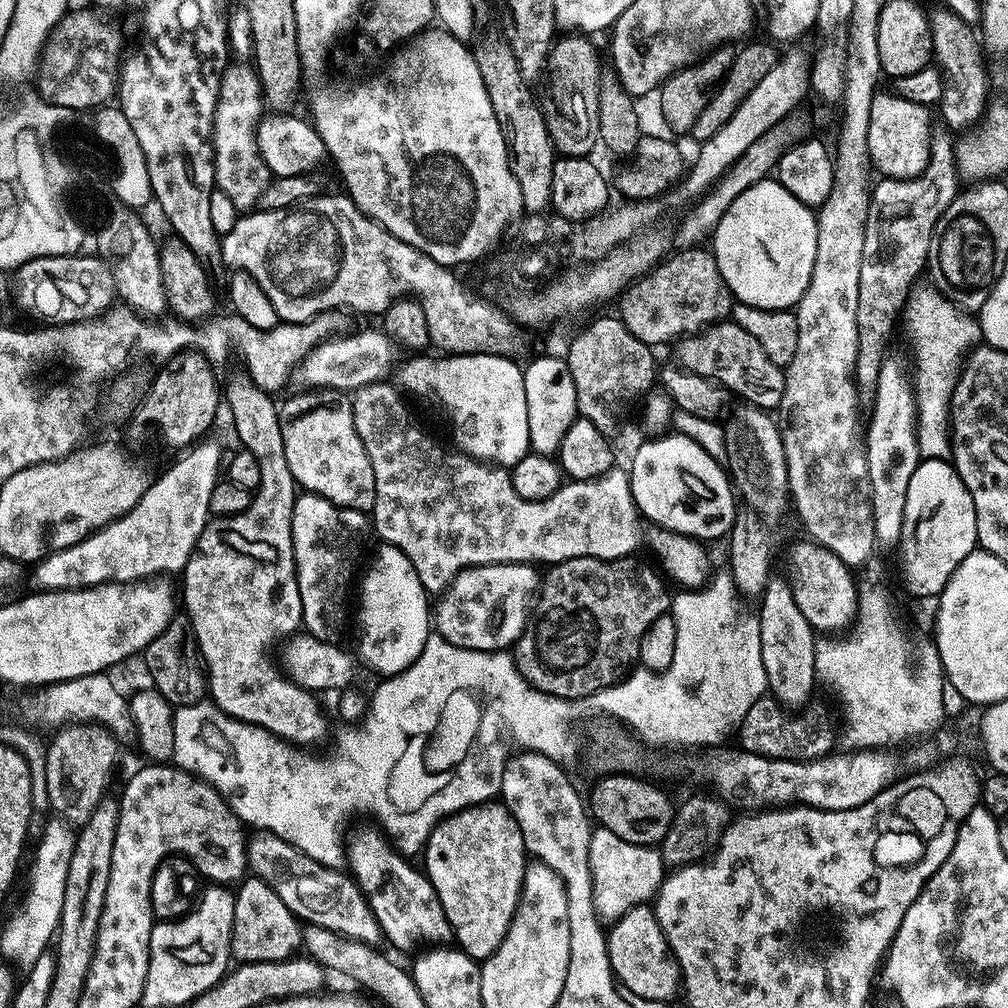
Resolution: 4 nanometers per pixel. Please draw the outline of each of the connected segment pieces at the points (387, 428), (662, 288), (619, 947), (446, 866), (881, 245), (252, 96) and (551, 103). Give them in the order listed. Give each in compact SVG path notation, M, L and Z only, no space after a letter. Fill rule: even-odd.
M388 383L367 384L351 393L354 430L358 438L362 438L366 458L370 458L374 470L376 505L370 516L376 519L379 539L394 545L410 558L425 592L443 592L461 570L479 564L519 564L541 560L544 566L551 566L583 556L622 560L631 557L635 553L632 551L639 544L641 546L642 520L632 497L628 473L623 467L613 467L605 476L593 480L572 480L545 500L524 500L514 490L507 467L489 466L459 450L447 452L442 445L435 444L412 421L401 389L395 383Z
M690 246L687 248L690 249L682 250L674 255L672 255L673 253L671 253L668 257L665 257L660 263L656 264L656 266L654 266L648 273L644 274L644 276L632 282L632 284L628 286L627 290L621 293L619 299L619 302L621 301L620 312L618 311L619 319L622 320L626 328L630 330L630 332L634 334L634 336L638 338L639 341L643 342L643 344L649 346L657 346L656 344L662 344L669 339L670 342L672 339L675 339L676 337L679 337L681 335L692 334L709 324L723 321L724 319L727 319L729 317L729 314L731 313L734 300L731 293L724 285L724 280L721 278L720 271L717 268L717 262L711 251L708 251L707 249L702 250L700 249L700 246Z
M648 904L633 906L622 919L615 921L607 929L606 935L613 977L633 997L671 1002L676 995L681 995L682 973L679 959L673 956L664 931L656 920L656 913Z
M485 802L453 812L432 829L428 843L422 849L423 856L423 871L434 886L436 897L442 902L442 910L446 910L459 951L477 962L487 960L495 954L498 946L502 946L502 938L506 938L516 913L516 903L520 901L520 888L524 885L526 849L522 830L518 830L518 822L512 817L511 810L502 802Z
M936 134L922 175L909 180L884 178L873 187L862 242L862 270L858 273L858 352L854 381L861 393L871 393L876 387L880 368L886 362L884 351L888 339L898 328L910 289L921 279L920 271L930 260L940 215L958 194L956 180L953 137Z
M229 63L220 80L220 92L216 95L216 109L212 123L212 149L216 163L215 187L238 210L250 210L257 205L257 197L266 190L273 175L260 153L255 135L250 130L259 127L265 115L266 105L260 90L260 75L251 63Z
M564 34L548 49L548 62L546 65L546 77L544 92L548 95L548 108L543 109L544 121L548 127L548 137L552 140L553 149L560 156L583 156L589 155L592 147L597 147L598 133L598 87L599 75L602 66L596 58L596 48L591 44L589 37L584 34Z

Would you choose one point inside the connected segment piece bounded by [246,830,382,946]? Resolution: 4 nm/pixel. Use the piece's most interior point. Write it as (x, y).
(330, 897)

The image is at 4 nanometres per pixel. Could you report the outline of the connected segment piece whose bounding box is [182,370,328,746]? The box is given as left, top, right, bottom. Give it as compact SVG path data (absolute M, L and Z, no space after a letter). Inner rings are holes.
M244 370L229 378L228 388L226 384L222 396L231 412L231 427L236 427L236 436L244 443L241 444L243 451L263 454L260 462L262 478L250 506L242 514L209 519L202 529L196 548L189 554L189 560L182 571L182 608L188 611L188 620L196 635L194 643L206 669L206 688L211 703L218 705L228 716L255 724L257 728L265 728L281 740L308 746L308 743L320 739L328 728L320 713L320 704L312 697L315 695L309 689L293 684L277 665L276 669L264 653L275 636L295 633L304 618L292 545L292 511L298 485L290 474L290 466L283 454L277 401L272 401L273 397L258 387Z

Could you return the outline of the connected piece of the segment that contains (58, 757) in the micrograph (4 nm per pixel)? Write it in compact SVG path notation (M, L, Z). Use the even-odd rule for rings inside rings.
M72 722L61 727L60 732L47 745L44 757L46 758L46 788L48 790L48 803L51 811L57 817L65 818L73 825L79 826L90 818L94 806L109 791L108 779L112 776L112 767L116 764L116 748L118 741L102 724L93 722Z

